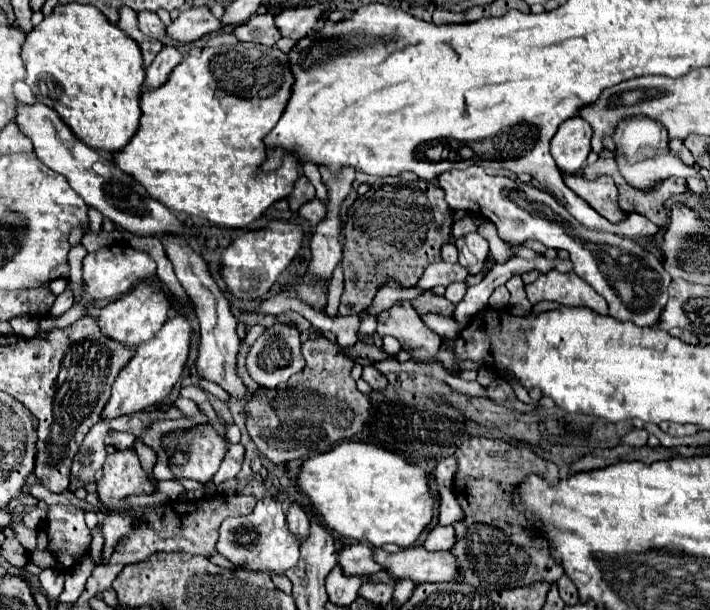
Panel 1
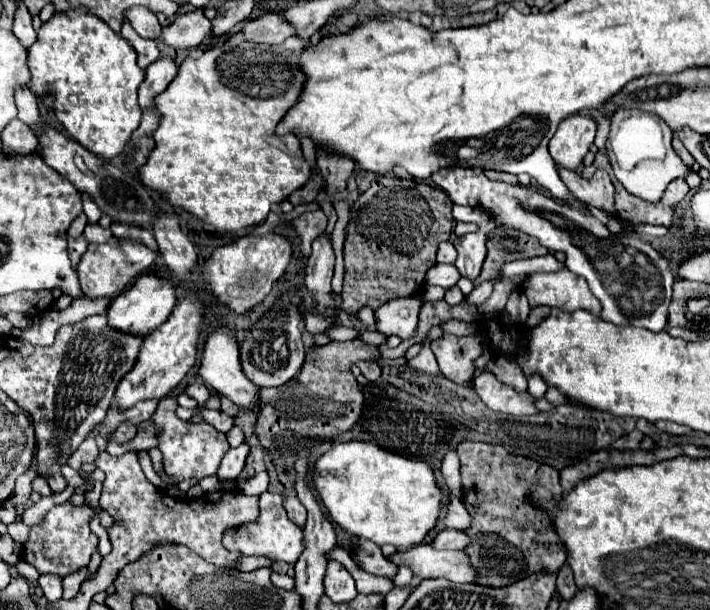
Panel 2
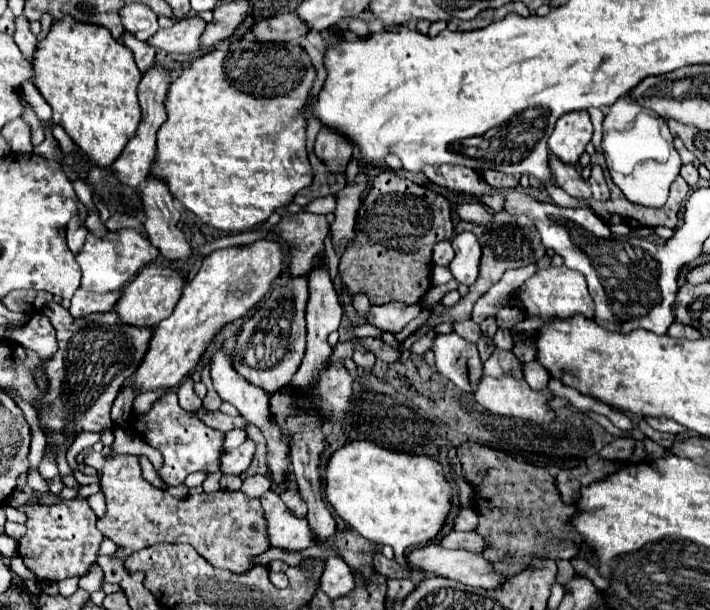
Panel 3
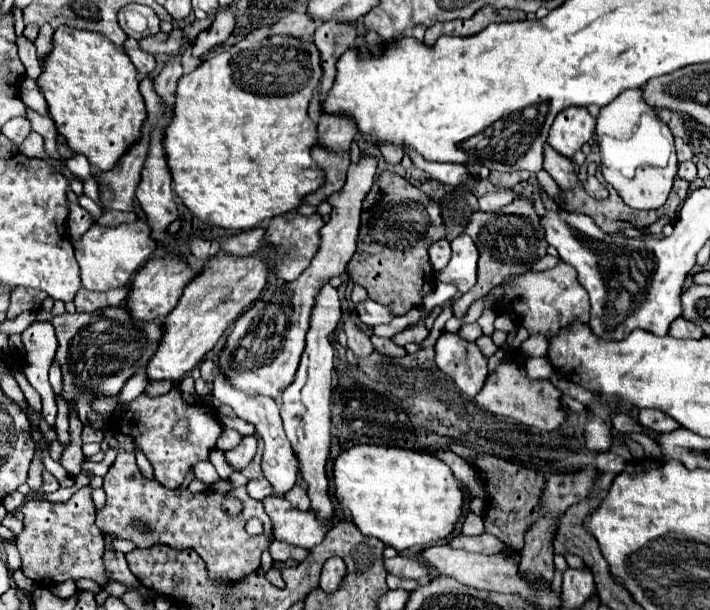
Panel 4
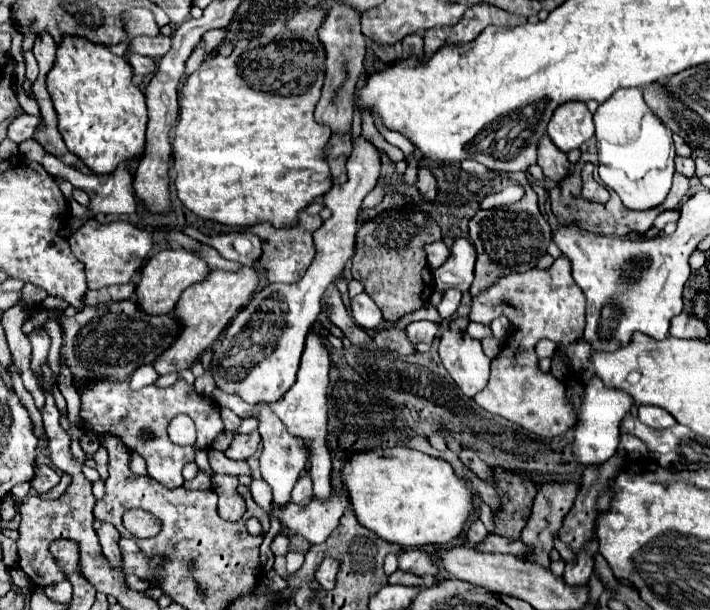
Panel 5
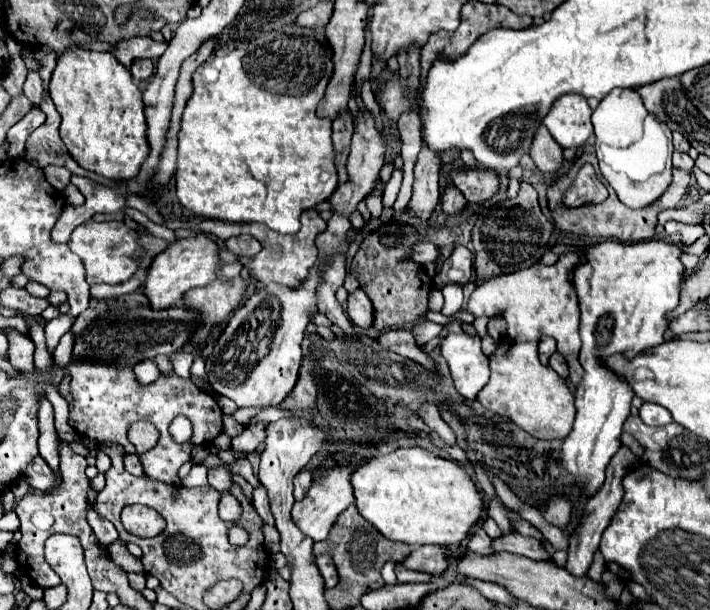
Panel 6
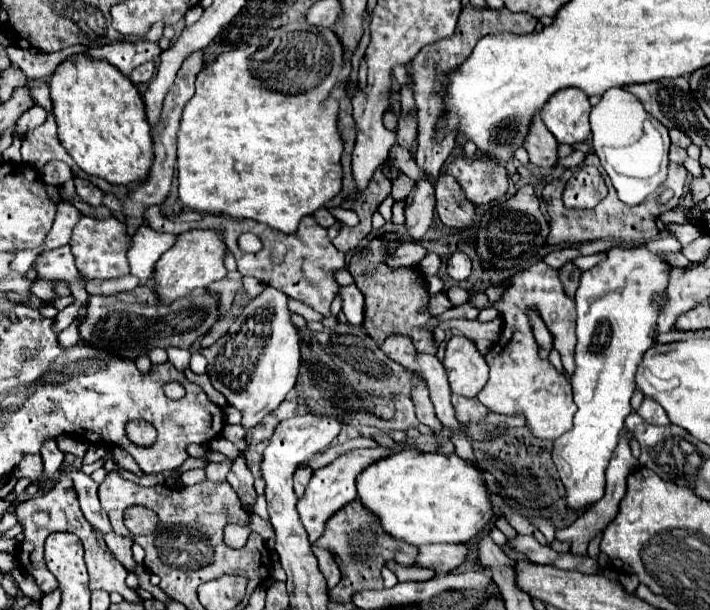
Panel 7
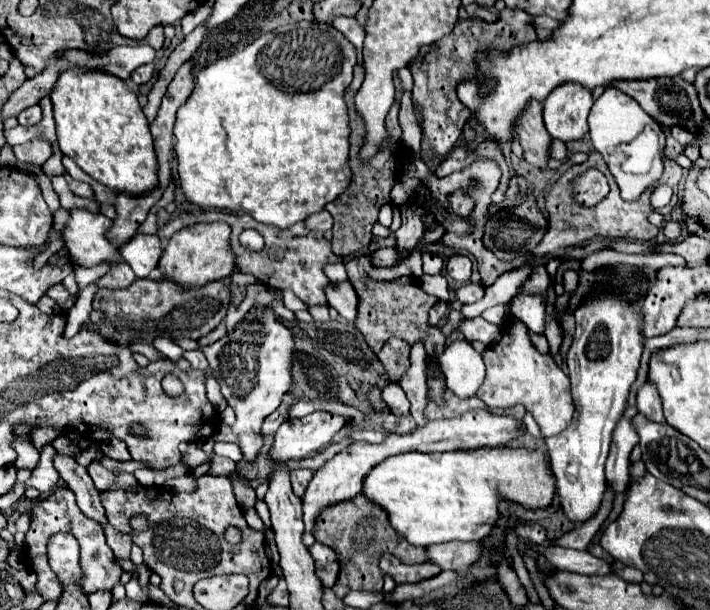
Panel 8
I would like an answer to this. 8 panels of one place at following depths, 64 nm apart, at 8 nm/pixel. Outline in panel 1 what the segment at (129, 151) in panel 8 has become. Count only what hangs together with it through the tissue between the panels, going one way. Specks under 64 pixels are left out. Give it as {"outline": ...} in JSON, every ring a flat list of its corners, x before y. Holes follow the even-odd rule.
{"outline":[[58,4,50,16,28,32,22,44,26,84,38,102,54,108,78,140,90,148,116,152,138,130,140,92,144,84,142,52,98,8,88,4]]}

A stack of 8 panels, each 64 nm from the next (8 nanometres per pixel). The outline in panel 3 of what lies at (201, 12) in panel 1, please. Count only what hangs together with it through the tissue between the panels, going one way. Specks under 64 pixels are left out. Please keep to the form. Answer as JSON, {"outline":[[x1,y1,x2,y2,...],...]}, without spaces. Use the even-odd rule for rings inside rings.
{"outline":[[194,14,174,22,172,28,158,30,152,40,148,40,154,48,164,52,178,52,178,54,194,54,198,52,200,38,206,30,206,22]]}

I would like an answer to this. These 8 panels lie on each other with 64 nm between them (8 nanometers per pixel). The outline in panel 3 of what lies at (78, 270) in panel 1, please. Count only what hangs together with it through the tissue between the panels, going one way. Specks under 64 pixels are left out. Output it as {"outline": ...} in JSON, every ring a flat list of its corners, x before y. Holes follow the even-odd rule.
{"outline":[[78,216,72,218,72,222,68,224,68,248,72,250,74,256,80,254,84,242,86,242,86,236,88,236,88,230,84,226,80,226]]}

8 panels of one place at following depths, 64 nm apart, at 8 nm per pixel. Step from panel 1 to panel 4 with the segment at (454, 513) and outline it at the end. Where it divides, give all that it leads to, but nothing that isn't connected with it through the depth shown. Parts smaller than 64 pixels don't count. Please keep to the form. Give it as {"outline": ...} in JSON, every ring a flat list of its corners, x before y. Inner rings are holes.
{"outline":[[468,512,464,522,462,522,462,534,468,534,468,536,478,536,478,534,484,534,484,524,482,524,482,518,474,512]]}

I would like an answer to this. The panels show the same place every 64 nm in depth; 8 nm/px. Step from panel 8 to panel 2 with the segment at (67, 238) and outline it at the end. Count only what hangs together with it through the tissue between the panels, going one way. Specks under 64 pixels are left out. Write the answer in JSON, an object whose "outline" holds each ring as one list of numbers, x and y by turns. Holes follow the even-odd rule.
{"outline":[[112,238,106,244,88,244,88,250,82,256,78,266,82,292,88,298,114,298,122,294,126,288,130,288,140,274,148,272,154,264,154,258,156,258,154,250,136,242,126,242,118,238]]}

